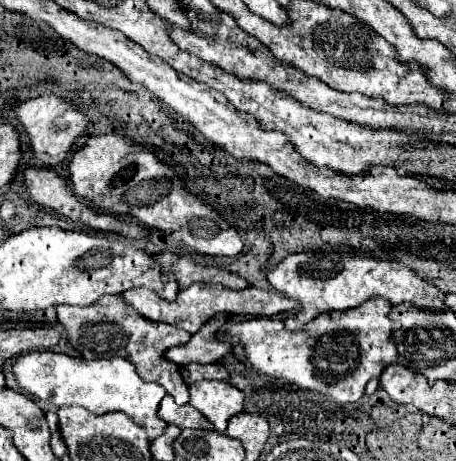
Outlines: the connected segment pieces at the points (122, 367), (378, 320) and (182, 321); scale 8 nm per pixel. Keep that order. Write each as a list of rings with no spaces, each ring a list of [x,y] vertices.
[[[32,351],[16,359],[16,363],[12,365],[12,373],[16,377],[16,383],[28,395],[32,395],[32,399],[40,403],[56,405],[56,407],[78,405],[94,415],[104,415],[106,411],[122,411],[136,425],[144,427],[150,441],[156,439],[160,431],[164,431],[166,427],[166,423],[156,417],[158,403],[162,401],[166,391],[156,383],[142,381],[136,375],[134,365],[122,357],[86,361],[86,359],[70,357],[66,353]]]
[[[372,297],[356,309],[320,313],[308,327],[298,331],[284,329],[278,319],[250,319],[236,323],[228,335],[242,343],[246,359],[258,373],[284,379],[300,389],[318,391],[336,403],[354,403],[364,395],[370,379],[380,377],[384,367],[398,361],[396,345],[392,345],[392,329],[398,329],[398,325],[386,317],[390,307],[388,301]]]
[[[194,283],[188,289],[181,291],[180,297],[176,301],[166,301],[160,299],[156,293],[152,293],[150,289],[128,289],[122,293],[122,299],[134,307],[142,317],[150,319],[150,321],[158,321],[158,323],[168,323],[174,325],[178,329],[184,329],[188,333],[196,333],[196,329],[200,329],[200,325],[204,321],[208,321],[210,317],[214,317],[216,313],[230,313],[230,315],[248,315],[248,317],[272,317],[278,313],[288,313],[294,311],[298,305],[296,301],[278,295],[274,291],[260,291],[256,287],[246,287],[240,291],[232,291],[226,289],[222,285],[206,285],[206,283]]]

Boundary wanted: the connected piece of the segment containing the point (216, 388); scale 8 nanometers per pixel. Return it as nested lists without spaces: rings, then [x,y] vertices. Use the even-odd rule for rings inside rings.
[[[198,381],[196,385],[190,385],[190,403],[218,433],[226,433],[228,419],[242,411],[244,393],[228,381]]]

